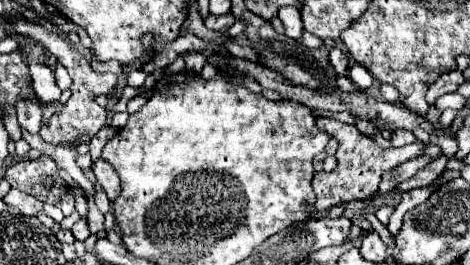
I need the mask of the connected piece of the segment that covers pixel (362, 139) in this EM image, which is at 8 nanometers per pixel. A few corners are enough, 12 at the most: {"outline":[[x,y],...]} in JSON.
{"outline":[[345,126],[335,172],[317,172],[315,208],[369,198],[383,172],[425,144],[381,148]]}

